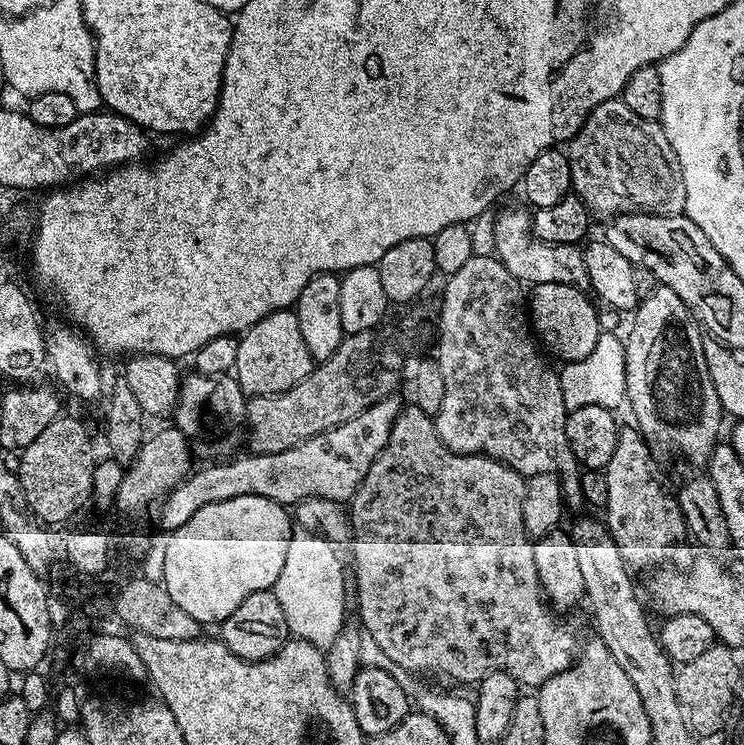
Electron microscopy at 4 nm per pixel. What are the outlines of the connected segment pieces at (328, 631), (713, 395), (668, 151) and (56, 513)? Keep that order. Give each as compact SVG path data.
M303 530L293 531L292 537L290 538L290 546L286 546L286 562L282 565L282 574L278 574L276 583L274 585L274 591L278 598L278 606L282 606L282 615L286 617L286 626L288 627L289 633L297 640L305 640L313 644L315 648L326 650L330 646L330 642L334 642L334 638L338 638L341 632L345 631L346 624L344 624L344 611L347 610L348 604L350 608L350 592L344 589L344 566L346 570L346 564L340 561L337 545L333 544L332 541L324 539L323 536L316 535L315 532L306 532Z
M658 284L654 293L643 297L631 315L632 324L625 335L624 353L626 354L626 408L632 411L634 427L640 431L648 443L653 457L676 460L681 456L688 464L707 465L720 436L720 416L722 409L718 390L710 378L706 363L705 348L699 324L693 319L692 312L682 298L669 287Z
M623 99L607 100L594 106L584 125L567 141L566 151L572 175L572 192L593 217L633 212L644 212L648 216L684 215L686 182L682 182L682 170L678 166L674 146L670 146L670 138L666 138L657 121L634 114Z
M62 414L30 446L19 453L18 475L24 503L31 515L45 526L64 524L75 512L89 507L98 456L92 453L92 436L80 420Z

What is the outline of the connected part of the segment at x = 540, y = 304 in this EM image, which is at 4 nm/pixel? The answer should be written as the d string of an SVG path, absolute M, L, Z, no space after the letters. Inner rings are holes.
M537 284L530 292L530 324L539 343L545 349L548 347L554 355L561 356L561 361L581 360L594 350L602 331L595 307L597 305L590 299L589 293L577 285Z

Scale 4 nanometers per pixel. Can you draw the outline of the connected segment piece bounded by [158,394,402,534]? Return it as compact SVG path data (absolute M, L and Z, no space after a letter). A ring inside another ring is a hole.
M393 394L374 402L374 406L362 410L362 414L350 418L350 422L342 422L342 426L334 426L314 438L306 438L306 442L290 446L290 450L282 450L278 454L247 454L248 456L240 456L229 464L208 462L205 463L208 464L205 468L197 467L192 475L187 476L159 505L161 526L165 528L165 533L171 534L178 530L178 526L186 526L186 522L190 522L190 518L194 518L194 514L198 514L202 506L214 506L214 502L226 502L239 496L261 496L285 506L295 506L311 496L341 502L351 501L356 487L360 485L362 478L366 478L366 470L370 470L374 458L378 458L380 451L388 445L390 430L402 411L398 397L399 395Z

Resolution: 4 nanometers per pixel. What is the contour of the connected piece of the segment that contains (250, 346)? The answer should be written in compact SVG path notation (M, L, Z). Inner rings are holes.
M295 311L271 312L239 337L238 362L234 375L244 395L251 398L262 394L278 394L298 386L302 378L311 374L314 361L306 342L302 339L302 330L298 330L298 318Z

